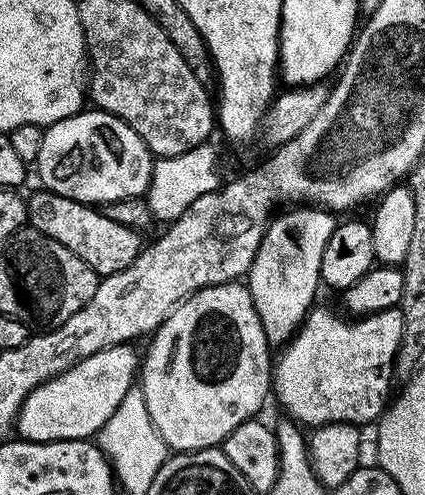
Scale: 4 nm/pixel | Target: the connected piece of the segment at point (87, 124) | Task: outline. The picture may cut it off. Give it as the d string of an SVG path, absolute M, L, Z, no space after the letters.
M89 107L76 113L74 117L57 121L45 129L43 147L39 147L35 168L44 188L72 201L82 201L84 205L104 207L128 197L144 198L149 192L154 160L143 139L139 139L139 135L135 135L135 131L131 131L131 127L123 123L123 119L104 113L96 107Z

